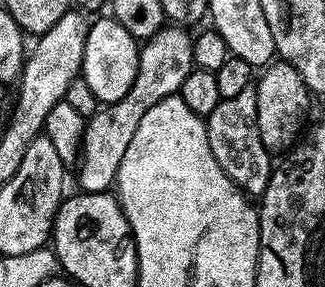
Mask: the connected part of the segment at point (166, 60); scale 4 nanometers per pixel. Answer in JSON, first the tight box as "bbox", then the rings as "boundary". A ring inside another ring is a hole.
{"bbox":[79,25,195,192],"boundary":[[[165,25],[153,38],[146,40],[139,50],[138,75],[133,88],[119,102],[99,108],[84,124],[83,140],[80,143],[79,183],[82,192],[106,192],[115,182],[121,157],[133,141],[141,118],[158,101],[176,95],[185,78],[195,69],[192,57],[193,41],[184,28]]]}

